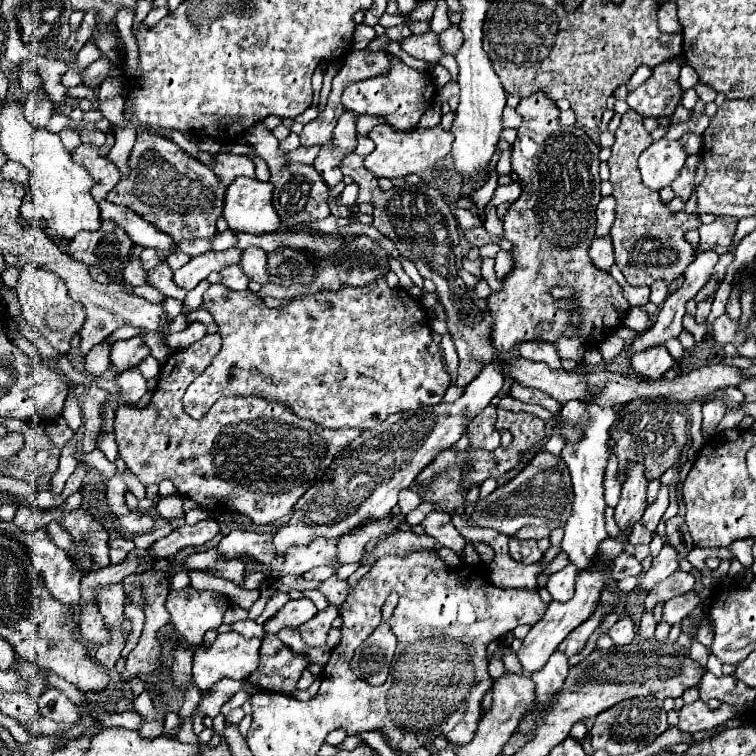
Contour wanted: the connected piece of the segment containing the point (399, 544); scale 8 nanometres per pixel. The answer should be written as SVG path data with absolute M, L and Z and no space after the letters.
M396 531L386 541L380 541L374 547L374 551L366 555L364 563L386 557L388 553L396 553L396 555L404 557L404 553L412 553L412 551L420 551L420 549L434 549L434 547L436 547L436 543L428 535L414 535L412 531Z

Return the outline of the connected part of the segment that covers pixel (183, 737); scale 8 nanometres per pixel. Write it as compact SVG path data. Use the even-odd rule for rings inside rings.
M188 717L188 719L184 721L184 725L182 725L180 733L178 733L178 739L180 739L182 743L188 743L190 745L199 745L200 741L198 741L198 737L196 737L196 735L194 735L194 731L190 729L190 719L192 719L192 717Z

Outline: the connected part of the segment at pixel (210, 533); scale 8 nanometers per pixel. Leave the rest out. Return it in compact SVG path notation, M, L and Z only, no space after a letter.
M214 519L198 521L194 525L184 525L176 531L172 531L168 537L156 541L156 553L160 553L162 559L174 557L178 551L186 547L200 547L208 541L212 541L220 533L220 525Z

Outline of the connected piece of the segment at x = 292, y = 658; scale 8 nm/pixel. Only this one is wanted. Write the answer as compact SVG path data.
M266 635L260 649L260 669L248 679L264 691L294 691L296 683L306 669L308 661L304 655L294 653L276 635Z

